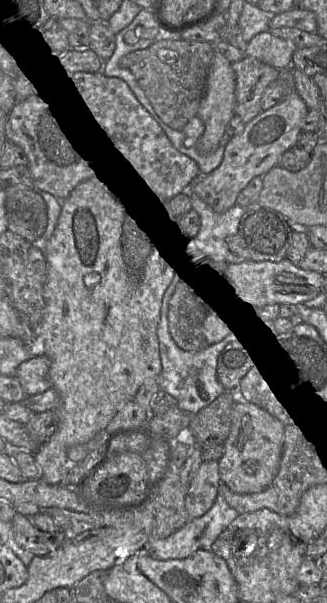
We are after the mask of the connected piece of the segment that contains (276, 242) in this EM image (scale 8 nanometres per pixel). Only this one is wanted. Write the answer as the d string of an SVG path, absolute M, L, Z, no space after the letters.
M251 204L241 217L238 236L250 260L279 262L285 259L295 228L277 211Z

